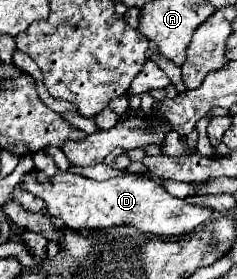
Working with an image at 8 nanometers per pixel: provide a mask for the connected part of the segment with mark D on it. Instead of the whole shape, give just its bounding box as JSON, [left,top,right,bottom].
[22,171,212,239]

